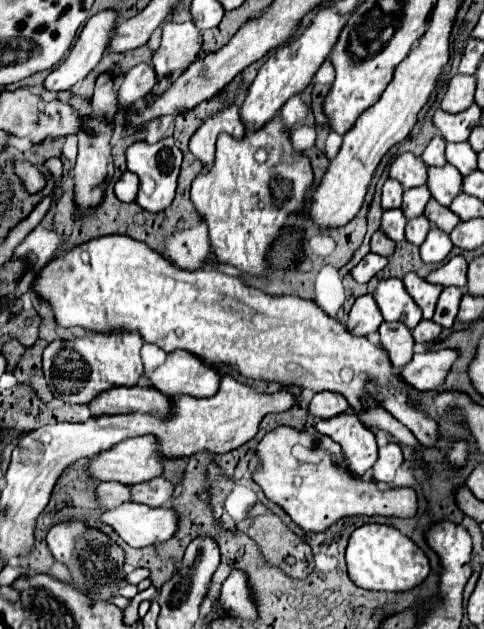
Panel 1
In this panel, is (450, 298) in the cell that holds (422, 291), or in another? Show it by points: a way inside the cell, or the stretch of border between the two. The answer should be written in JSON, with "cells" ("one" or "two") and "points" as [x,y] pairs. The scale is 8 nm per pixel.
{"cells":"two","points":[[432,319],[436,309],[438,298],[442,293],[443,287]]}

